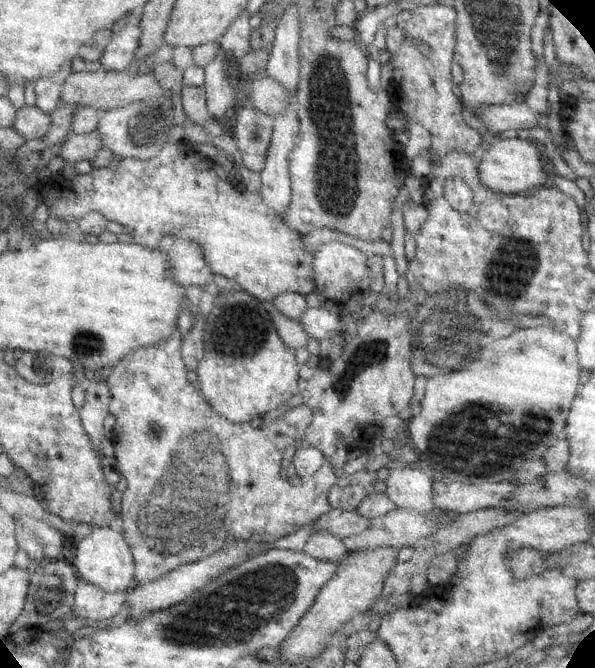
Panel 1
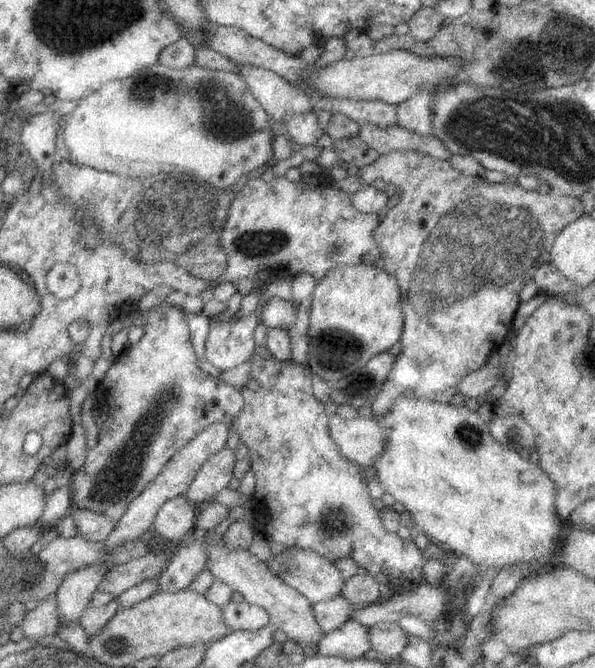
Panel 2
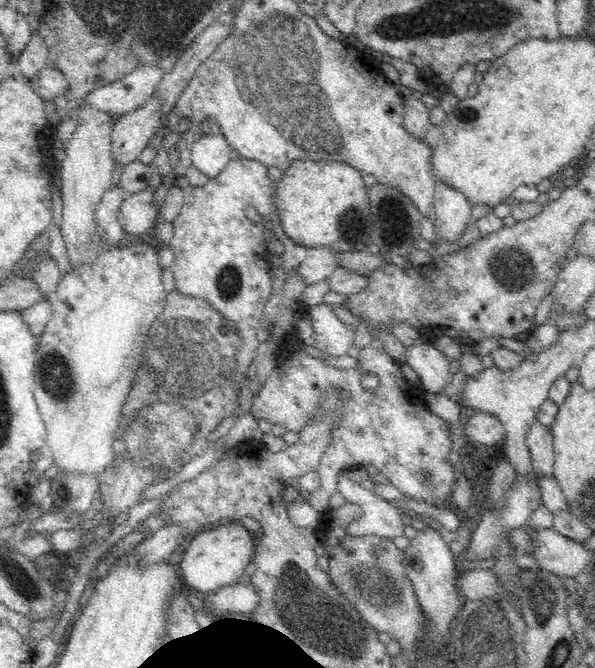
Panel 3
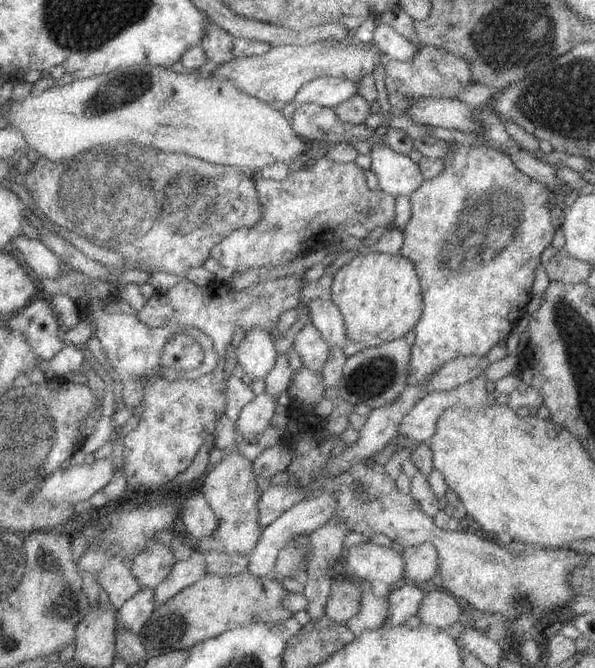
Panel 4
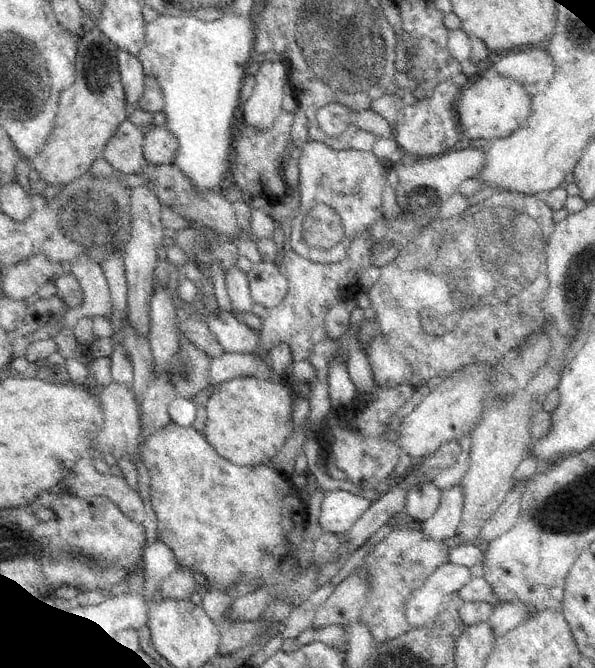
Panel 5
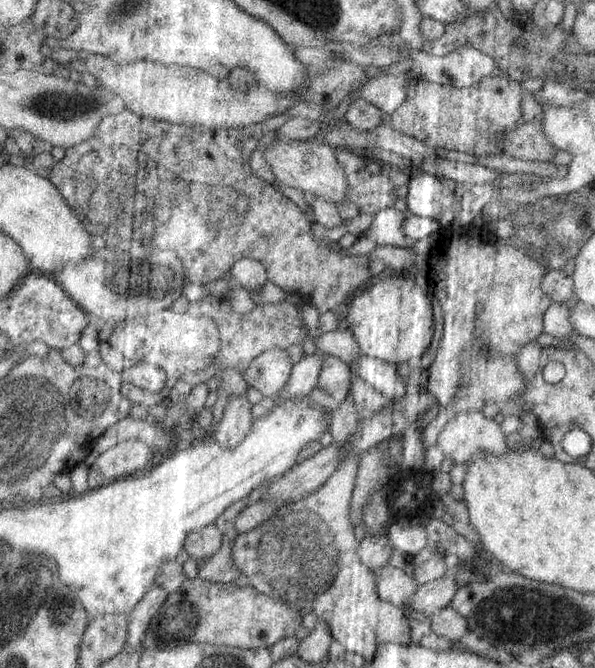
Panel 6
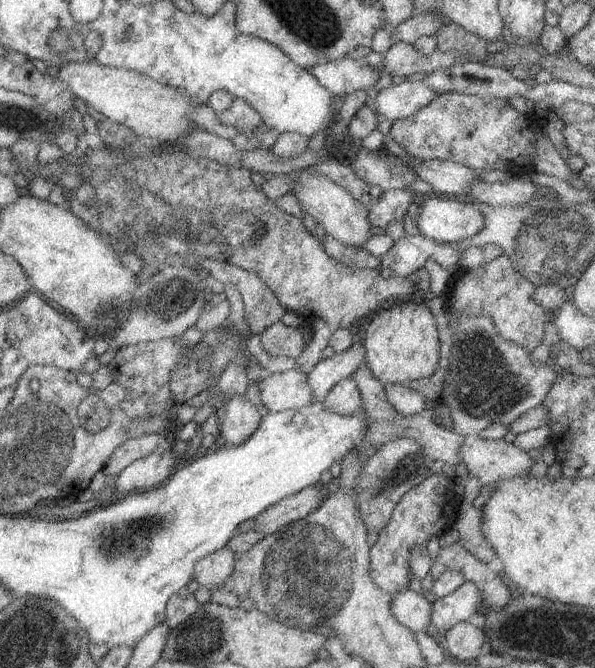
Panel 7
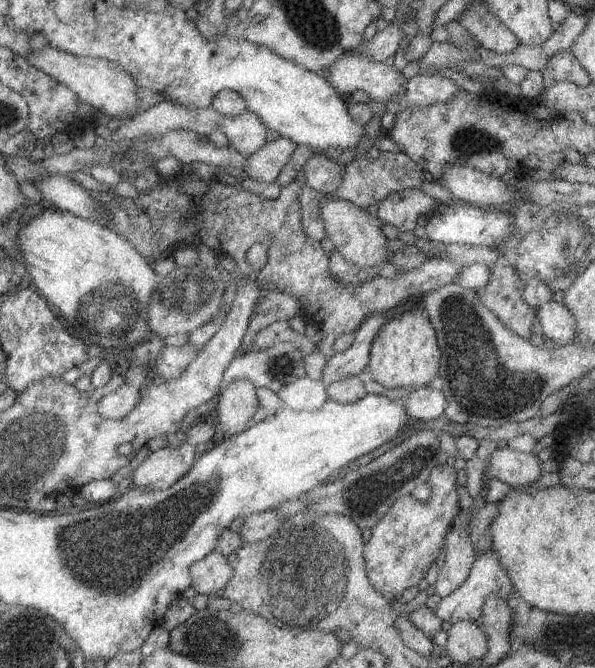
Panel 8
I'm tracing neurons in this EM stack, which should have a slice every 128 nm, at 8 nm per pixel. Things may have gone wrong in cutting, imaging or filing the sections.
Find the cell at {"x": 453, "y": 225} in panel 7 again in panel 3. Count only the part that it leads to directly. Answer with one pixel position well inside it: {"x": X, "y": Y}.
{"x": 210, "y": 153}

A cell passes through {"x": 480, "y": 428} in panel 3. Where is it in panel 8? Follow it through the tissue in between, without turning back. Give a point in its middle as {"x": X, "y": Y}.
{"x": 209, "y": 576}

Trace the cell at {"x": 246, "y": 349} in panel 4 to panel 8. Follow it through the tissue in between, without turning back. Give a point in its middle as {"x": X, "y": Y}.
{"x": 305, "y": 393}

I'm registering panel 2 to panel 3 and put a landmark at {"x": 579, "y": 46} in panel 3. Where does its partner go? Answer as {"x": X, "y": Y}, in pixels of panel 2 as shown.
{"x": 568, "y": 537}

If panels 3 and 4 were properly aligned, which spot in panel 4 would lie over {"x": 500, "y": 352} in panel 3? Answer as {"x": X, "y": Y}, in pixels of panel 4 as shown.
{"x": 274, "y": 504}

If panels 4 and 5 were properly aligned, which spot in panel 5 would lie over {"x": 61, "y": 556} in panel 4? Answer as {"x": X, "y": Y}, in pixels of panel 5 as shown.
{"x": 220, "y": 12}

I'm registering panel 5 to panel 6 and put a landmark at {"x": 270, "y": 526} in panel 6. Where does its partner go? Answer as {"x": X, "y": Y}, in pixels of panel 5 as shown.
{"x": 129, "y": 208}

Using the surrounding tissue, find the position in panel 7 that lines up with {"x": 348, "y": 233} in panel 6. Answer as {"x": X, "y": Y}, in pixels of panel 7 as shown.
{"x": 353, "y": 249}

